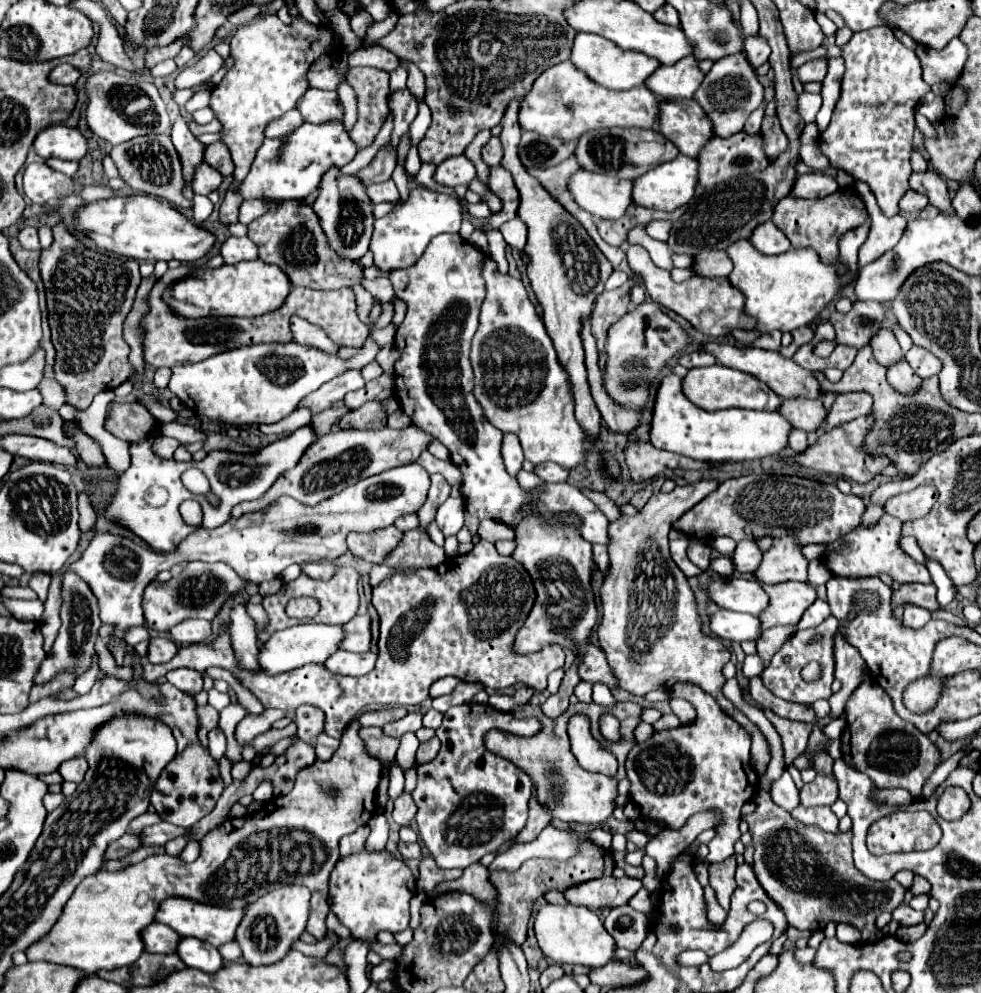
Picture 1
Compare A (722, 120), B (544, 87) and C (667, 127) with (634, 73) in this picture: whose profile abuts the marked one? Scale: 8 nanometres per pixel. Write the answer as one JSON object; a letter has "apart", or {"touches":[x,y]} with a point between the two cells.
{"A":"apart","B":{"touches":[600,83]},"C":"apart"}

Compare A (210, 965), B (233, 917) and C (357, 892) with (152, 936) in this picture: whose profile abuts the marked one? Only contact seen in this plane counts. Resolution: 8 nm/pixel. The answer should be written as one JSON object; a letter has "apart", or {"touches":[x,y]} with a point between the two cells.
{"A":{"touches":[178,944]},"B":{"touches":[169,927]},"C":"apart"}

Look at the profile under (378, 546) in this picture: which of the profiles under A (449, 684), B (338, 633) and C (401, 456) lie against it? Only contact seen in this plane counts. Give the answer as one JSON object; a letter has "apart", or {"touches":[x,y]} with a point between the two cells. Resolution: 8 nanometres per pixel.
{"A":"apart","B":"apart","C":"apart"}

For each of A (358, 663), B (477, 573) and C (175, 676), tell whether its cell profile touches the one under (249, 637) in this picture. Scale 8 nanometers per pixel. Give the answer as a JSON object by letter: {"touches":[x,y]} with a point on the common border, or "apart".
{"A":"apart","B":{"touches":[237,656]},"C":"apart"}

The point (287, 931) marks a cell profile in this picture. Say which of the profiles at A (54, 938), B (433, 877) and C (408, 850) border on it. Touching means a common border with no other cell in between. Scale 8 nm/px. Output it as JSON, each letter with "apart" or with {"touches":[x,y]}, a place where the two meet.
{"A":{"touches":[283,886]},"B":"apart","C":"apart"}

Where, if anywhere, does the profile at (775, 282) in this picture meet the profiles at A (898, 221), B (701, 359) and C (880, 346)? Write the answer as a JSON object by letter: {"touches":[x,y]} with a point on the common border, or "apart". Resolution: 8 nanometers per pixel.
{"A":{"touches":[863,242]},"B":"apart","C":"apart"}

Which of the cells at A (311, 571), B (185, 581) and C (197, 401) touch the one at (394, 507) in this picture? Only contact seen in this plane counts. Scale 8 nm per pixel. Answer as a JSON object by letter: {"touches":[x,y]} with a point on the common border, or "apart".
{"A":{"touches":[317,561]},"B":{"touches":[227,565]},"C":"apart"}

